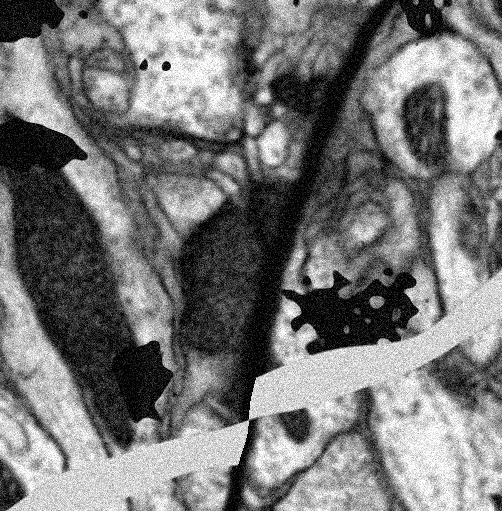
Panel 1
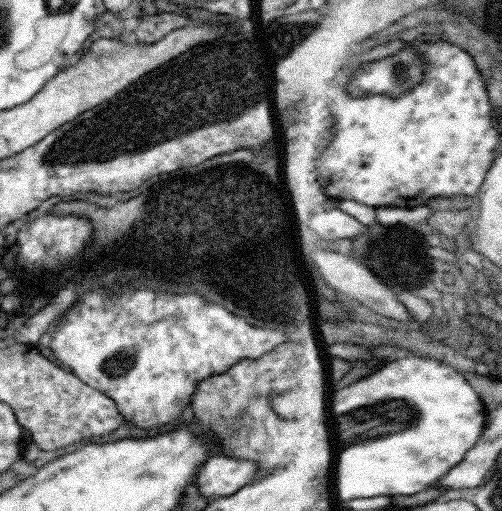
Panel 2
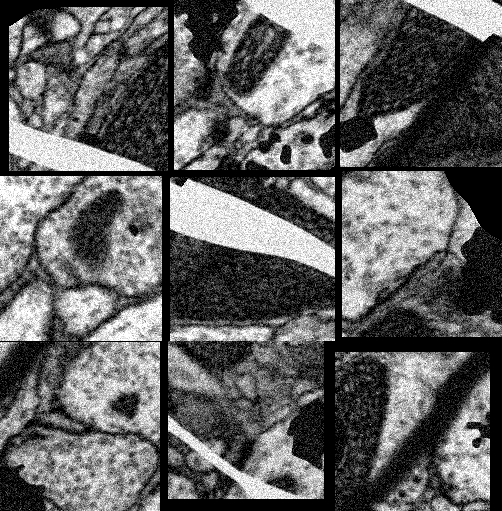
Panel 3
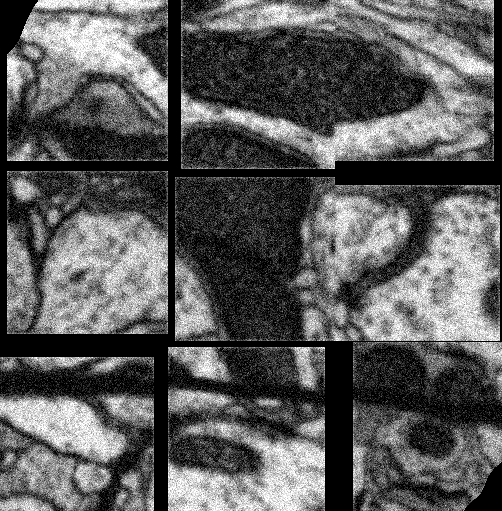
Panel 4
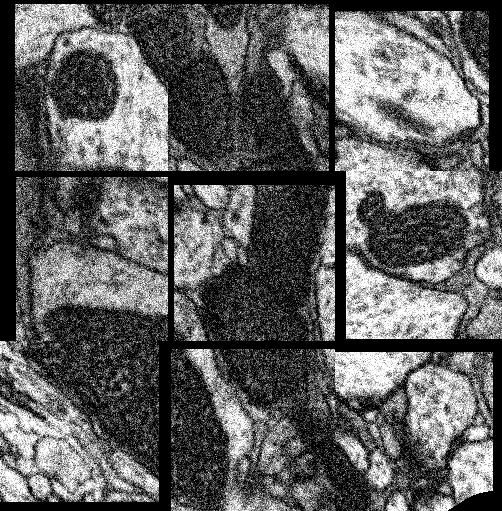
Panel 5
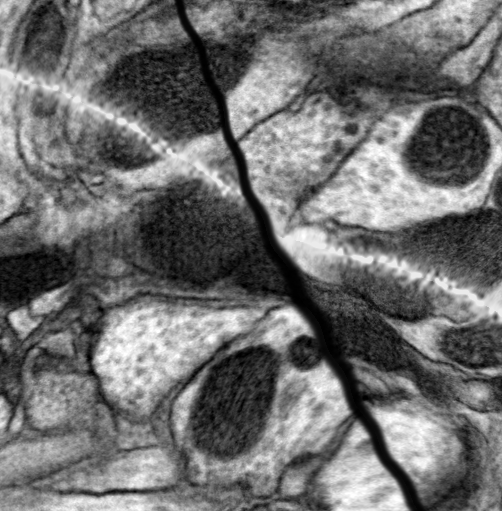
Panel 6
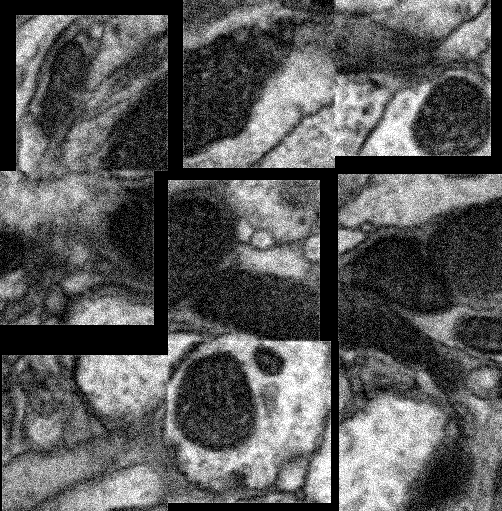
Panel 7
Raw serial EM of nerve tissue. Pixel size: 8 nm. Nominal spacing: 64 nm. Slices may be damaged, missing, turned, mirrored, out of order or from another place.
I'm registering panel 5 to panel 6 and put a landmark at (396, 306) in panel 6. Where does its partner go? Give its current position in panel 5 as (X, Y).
(217, 90)

